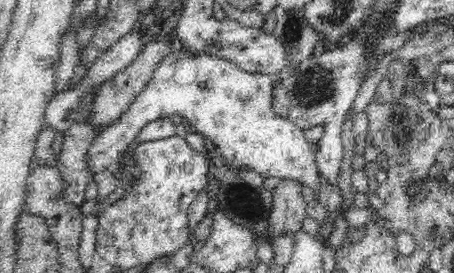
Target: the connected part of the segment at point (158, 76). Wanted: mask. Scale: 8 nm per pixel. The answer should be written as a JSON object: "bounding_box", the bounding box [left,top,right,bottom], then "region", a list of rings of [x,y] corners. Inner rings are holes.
{"bounding_box":[87,49,342,212],"region":[[[182,49],[180,52],[172,52],[165,56],[153,72],[146,88],[138,94],[127,112],[112,125],[106,127],[97,134],[94,142],[87,150],[87,163],[91,174],[98,174],[108,167],[115,166],[122,152],[128,144],[133,142],[136,135],[146,124],[162,118],[169,118],[174,114],[186,118],[194,125],[194,131],[203,136],[209,142],[212,149],[222,155],[223,163],[230,170],[246,170],[251,168],[265,179],[276,176],[279,179],[293,179],[300,181],[318,195],[319,205],[328,212],[338,210],[342,206],[342,195],[336,184],[329,184],[319,173],[315,151],[307,141],[305,131],[297,128],[291,121],[279,118],[272,110],[273,106],[273,77],[262,73],[250,73],[242,70],[236,64],[206,54],[195,54]]]}

